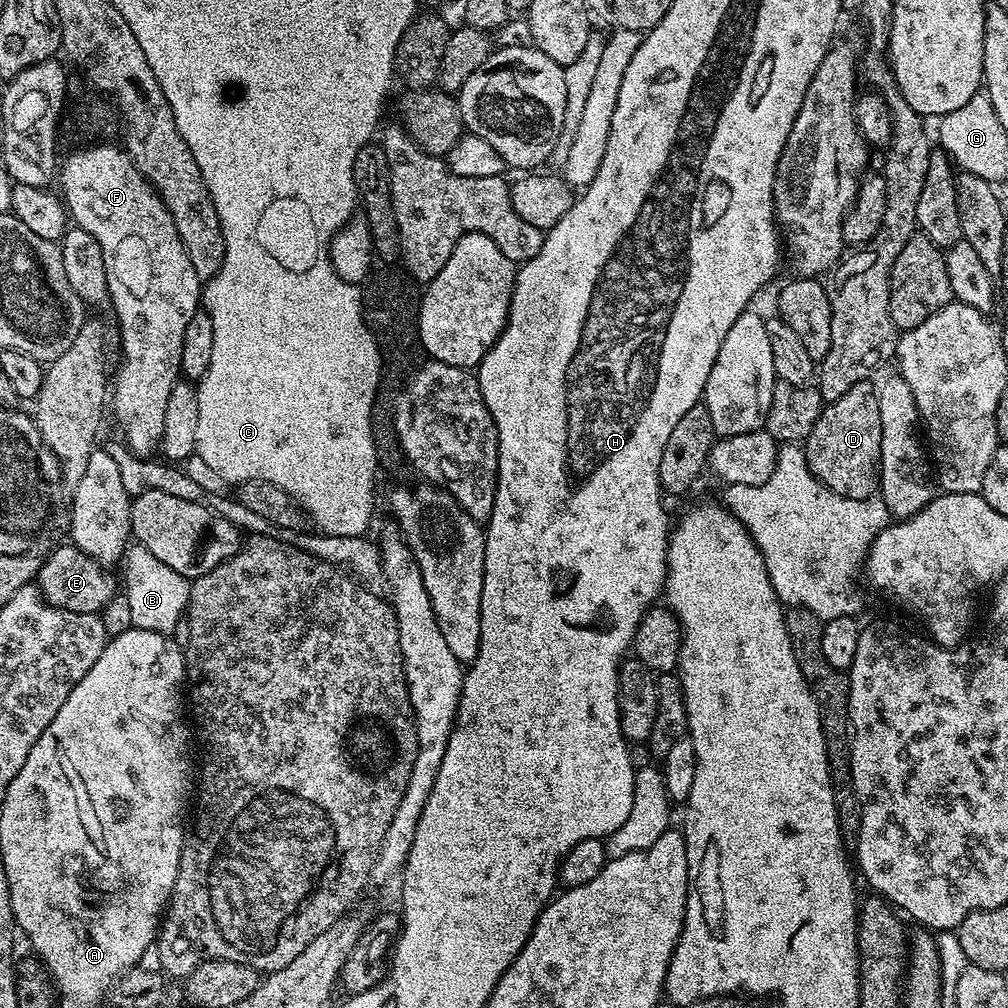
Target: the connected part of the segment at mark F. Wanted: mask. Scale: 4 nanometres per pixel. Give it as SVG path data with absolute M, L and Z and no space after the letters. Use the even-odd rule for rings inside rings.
M96 144L93 148L80 148L76 153L73 154L72 157L69 158L68 161L63 161L62 167L58 172L58 184L60 182L59 191L62 193L62 199L66 205L66 211L74 221L75 227L81 228L82 230L86 230L86 234L90 234L96 241L98 242L98 246L102 250L102 262L106 266L106 282L108 283L108 300L110 301L110 305L112 304L112 308L116 311L116 320L120 323L120 348L124 351L124 365L121 366L120 369L117 370L116 376L114 372L114 379L110 384L110 412L116 415L116 420L120 423L120 432L124 437L122 437L123 443L126 445L129 452L132 452L136 456L141 456L143 458L148 458L153 455L160 447L160 439L162 438L162 422L166 419L166 402L170 399L170 390L174 390L174 386L176 385L176 381L181 379L182 373L180 370L180 359L182 358L182 334L186 334L186 326L190 322L190 318L194 318L194 314L201 307L202 304L202 282L198 278L198 274L194 274L194 266L190 266L190 258L186 258L186 250L182 246L182 238L178 238L178 230L174 226L174 222L172 221L172 213L168 211L166 205L161 202L160 195L156 193L155 188L152 187L151 184L148 183L147 176L143 176L140 171L134 166L134 162L131 158L128 157L128 153L124 151L123 147L116 146L116 148L111 148L108 144Z

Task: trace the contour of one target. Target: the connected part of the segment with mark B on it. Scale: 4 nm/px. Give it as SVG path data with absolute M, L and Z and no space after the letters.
M135 542L129 543L128 547L124 550L122 557L123 568L124 588L122 588L122 592L123 595L130 598L132 626L142 630L154 630L155 632L165 634L175 633L175 628L179 624L181 627L188 611L188 595L192 589L189 577L178 574L178 570L170 570L170 566L166 566L166 562L158 562L158 558L154 558L154 554L150 554L150 550L146 550L146 546Z

